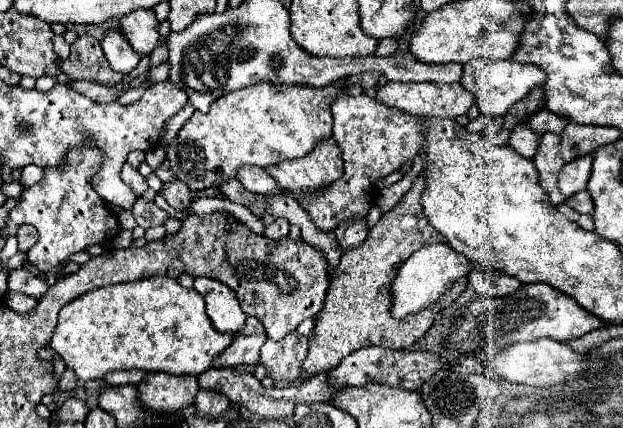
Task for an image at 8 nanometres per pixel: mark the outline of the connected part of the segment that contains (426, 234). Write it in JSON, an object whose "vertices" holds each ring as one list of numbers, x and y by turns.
{"vertices":[[420,174,414,180,414,186,400,198,400,202,380,218,380,222,368,232,368,238,360,248,348,250,342,254,340,266,330,278,330,288,326,294,326,304,316,316,316,326,312,330,312,342,308,348,308,358,304,360,302,368,304,374,298,378,300,382,336,368,342,358,348,354,366,348,366,346,382,346,390,350,404,350,418,342,432,326,434,314,440,306,450,306,468,284,468,278,460,278,458,282,448,288,448,292,440,298,440,302,432,304,428,310,406,316,402,320,390,316,392,306,392,290,390,284,394,282,398,268,422,246,444,242,442,236,428,224,422,208,422,192,426,190,426,178]]}

